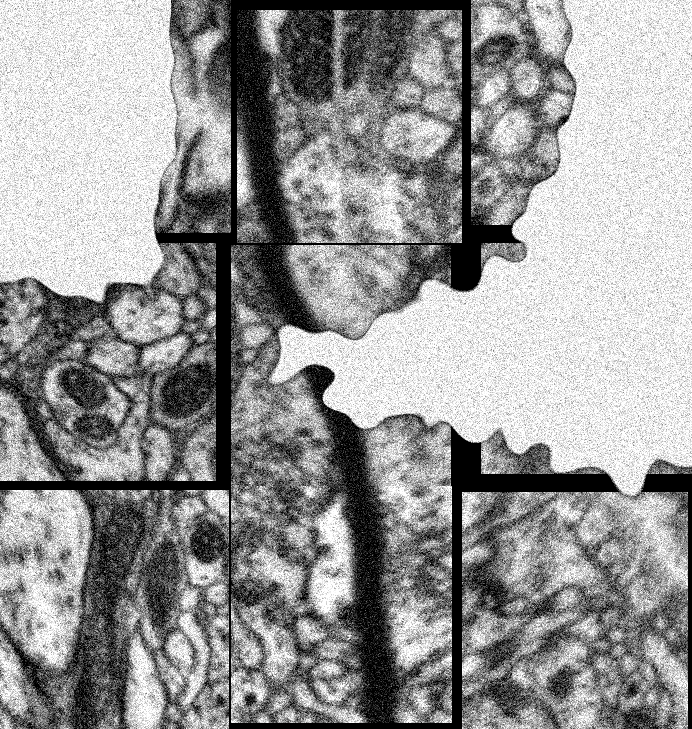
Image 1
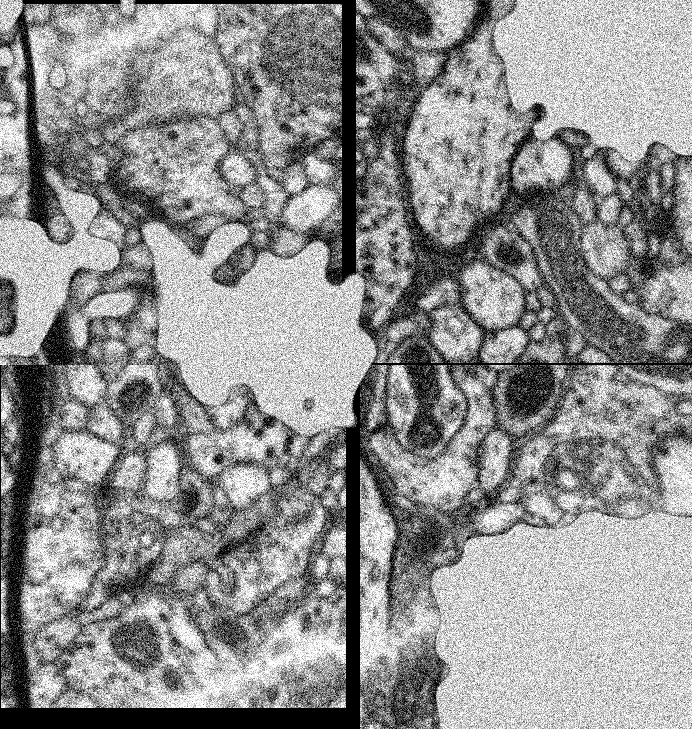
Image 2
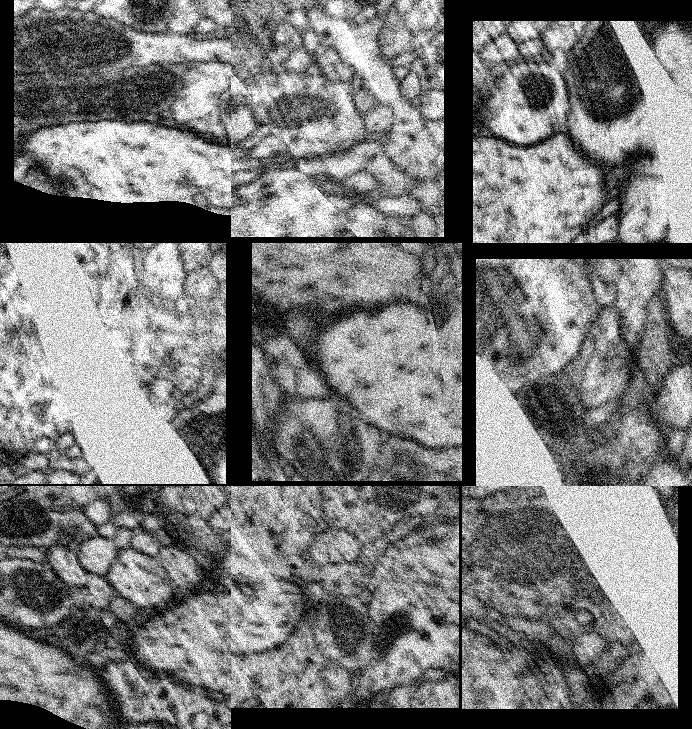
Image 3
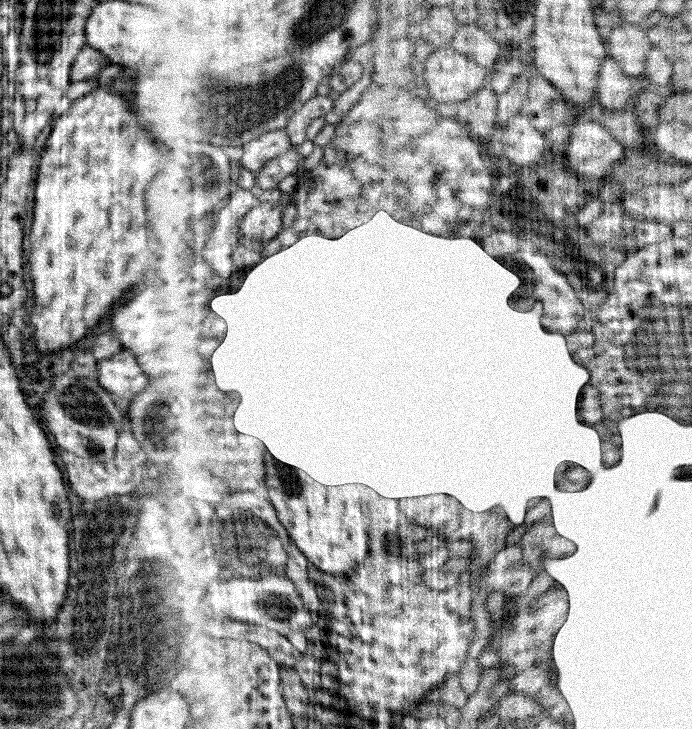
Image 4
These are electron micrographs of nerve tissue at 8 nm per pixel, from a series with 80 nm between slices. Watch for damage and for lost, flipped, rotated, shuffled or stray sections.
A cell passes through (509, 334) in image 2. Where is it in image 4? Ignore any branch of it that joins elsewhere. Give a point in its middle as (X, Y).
(162, 364)

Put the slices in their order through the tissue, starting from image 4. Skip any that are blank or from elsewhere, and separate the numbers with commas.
4, 3, 1, 2

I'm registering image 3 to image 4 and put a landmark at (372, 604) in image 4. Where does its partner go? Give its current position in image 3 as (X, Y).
(341, 278)

